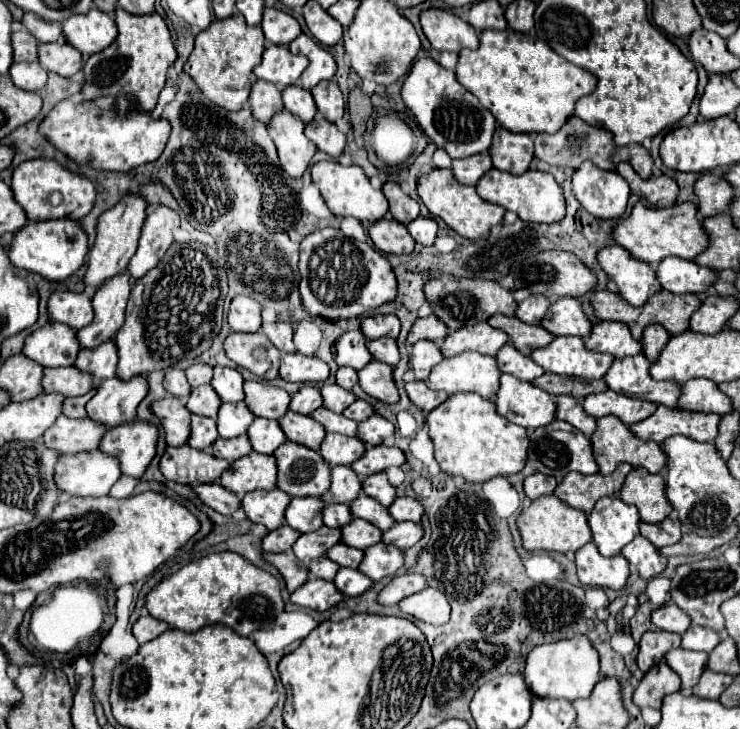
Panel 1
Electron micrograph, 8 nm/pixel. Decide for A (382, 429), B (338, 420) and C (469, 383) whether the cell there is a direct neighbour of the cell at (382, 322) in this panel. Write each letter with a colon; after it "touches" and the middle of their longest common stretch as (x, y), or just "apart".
A: apart
B: apart
C: apart

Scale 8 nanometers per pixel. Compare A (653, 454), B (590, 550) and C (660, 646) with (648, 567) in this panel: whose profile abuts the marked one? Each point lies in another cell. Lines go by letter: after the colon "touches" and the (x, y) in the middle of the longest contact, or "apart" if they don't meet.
A: apart
B: touches (625, 558)
C: apart

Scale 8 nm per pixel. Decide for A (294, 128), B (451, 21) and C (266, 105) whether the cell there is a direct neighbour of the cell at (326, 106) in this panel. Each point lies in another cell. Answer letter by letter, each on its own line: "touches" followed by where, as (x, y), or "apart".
A: apart
B: apart
C: apart

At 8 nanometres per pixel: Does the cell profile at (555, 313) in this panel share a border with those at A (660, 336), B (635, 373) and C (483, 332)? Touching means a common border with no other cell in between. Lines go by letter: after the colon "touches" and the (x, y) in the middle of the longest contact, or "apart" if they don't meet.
A: apart
B: apart
C: apart

